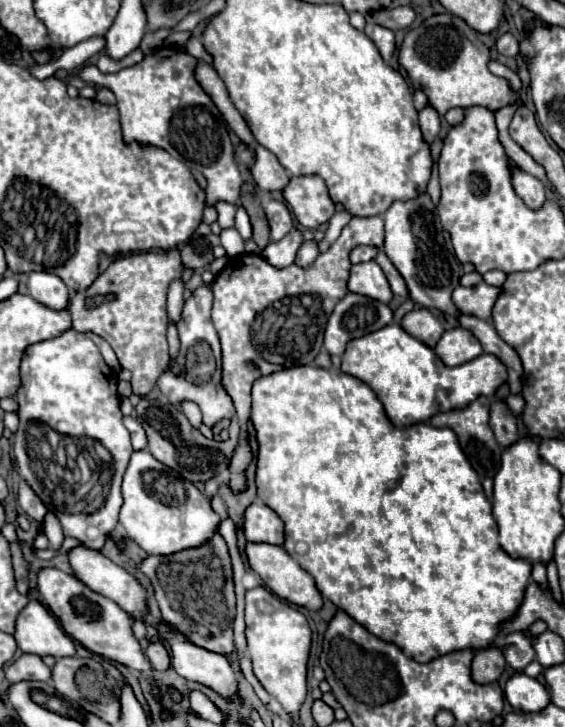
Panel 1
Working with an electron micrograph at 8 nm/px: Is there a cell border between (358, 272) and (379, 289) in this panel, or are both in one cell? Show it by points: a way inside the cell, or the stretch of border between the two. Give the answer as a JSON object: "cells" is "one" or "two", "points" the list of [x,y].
{"cells":"one","points":[[377,289]]}

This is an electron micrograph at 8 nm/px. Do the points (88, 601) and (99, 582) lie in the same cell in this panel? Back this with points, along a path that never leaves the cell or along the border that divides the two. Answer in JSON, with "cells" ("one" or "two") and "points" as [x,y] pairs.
{"cells":"two","points":[[73,575],[91,591],[111,599],[113,603],[116,603],[123,611],[126,611],[131,616],[131,619]]}

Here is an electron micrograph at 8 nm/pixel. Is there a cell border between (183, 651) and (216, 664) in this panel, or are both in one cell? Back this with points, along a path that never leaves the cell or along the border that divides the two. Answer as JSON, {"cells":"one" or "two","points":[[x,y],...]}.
{"cells":"one","points":[[198,661]]}

